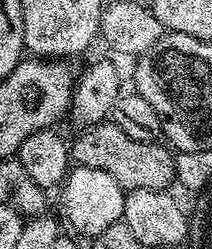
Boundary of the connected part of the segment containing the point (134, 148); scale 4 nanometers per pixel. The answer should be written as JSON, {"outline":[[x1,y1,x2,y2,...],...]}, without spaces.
{"outline":[[111,122,95,124,79,134,81,136,70,144,71,159,79,166,90,166,90,170,106,170,106,174,110,174,110,178,114,178,114,182,118,182,125,192,164,190,169,187,168,183,171,185,175,181,176,161,163,143,138,142]]}

